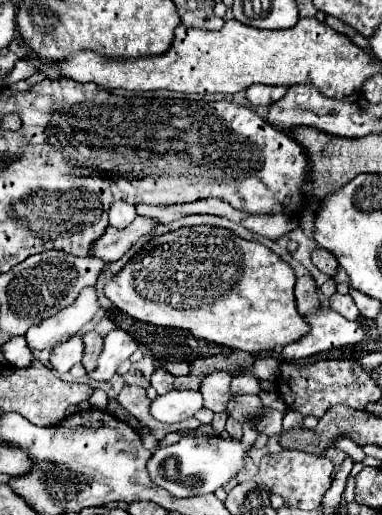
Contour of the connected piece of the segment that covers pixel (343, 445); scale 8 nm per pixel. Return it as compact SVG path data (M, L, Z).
M348 437L337 438L333 446L348 454L354 463L361 463L366 457L362 447L359 447Z

